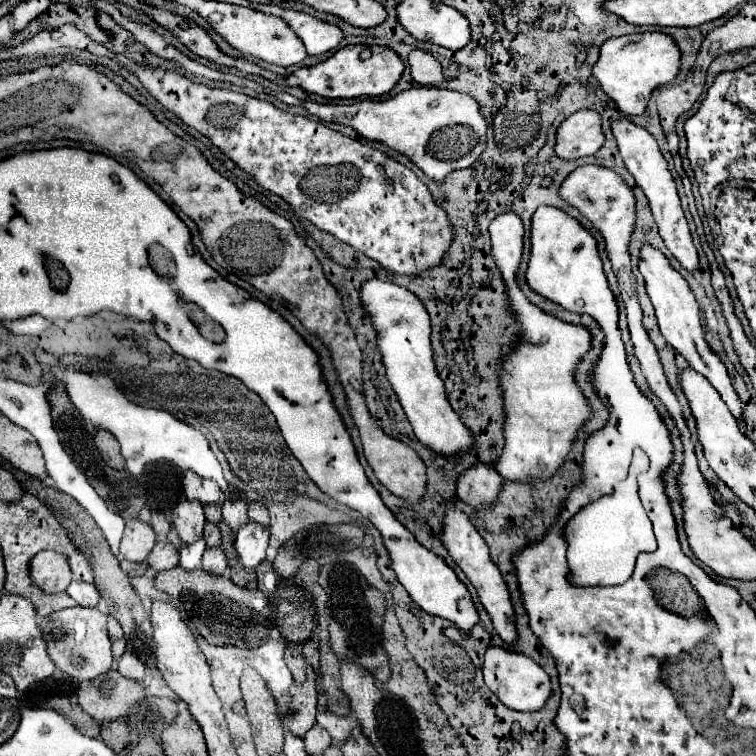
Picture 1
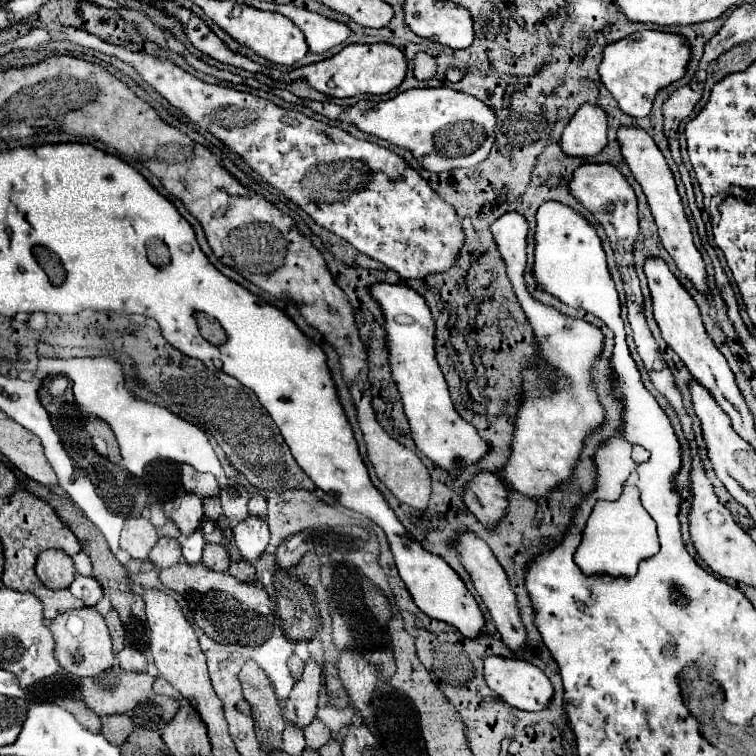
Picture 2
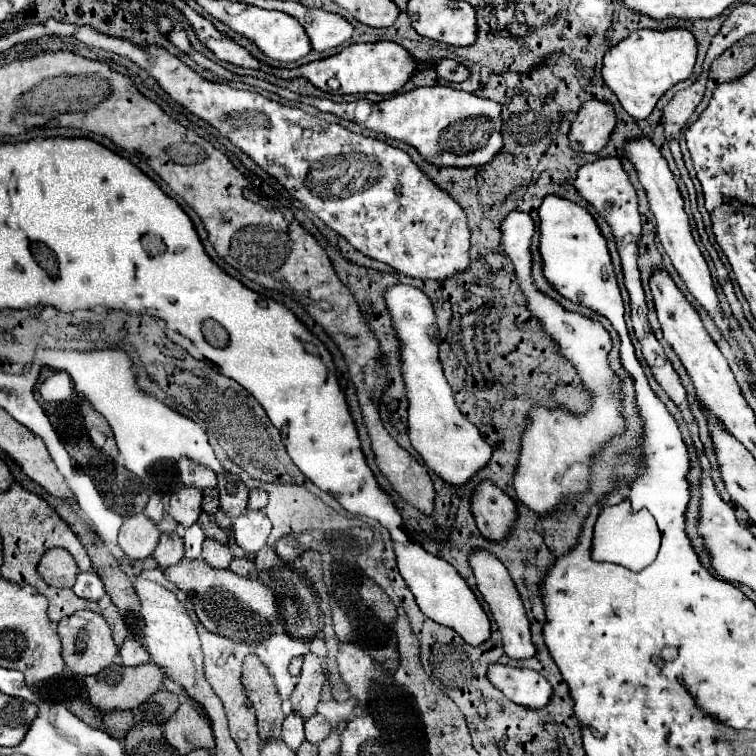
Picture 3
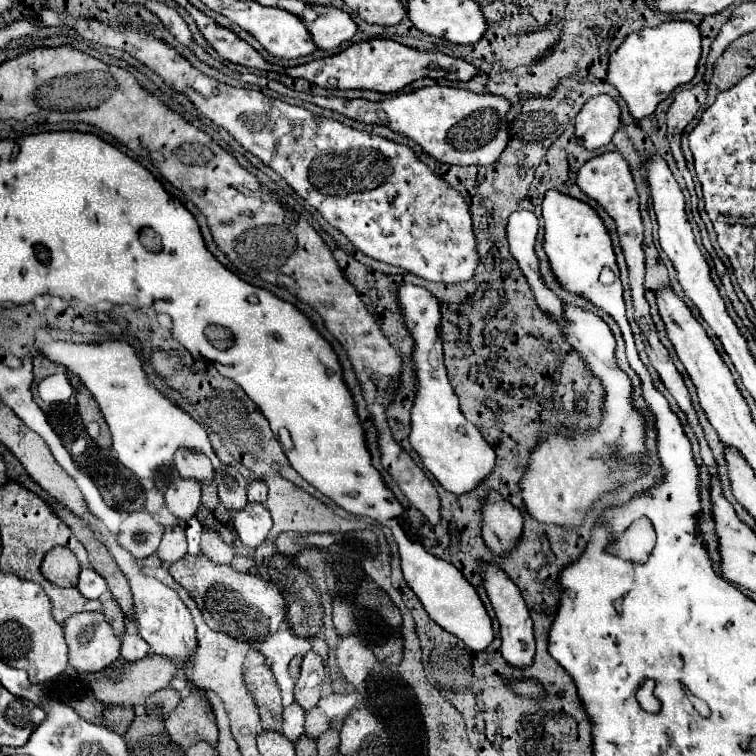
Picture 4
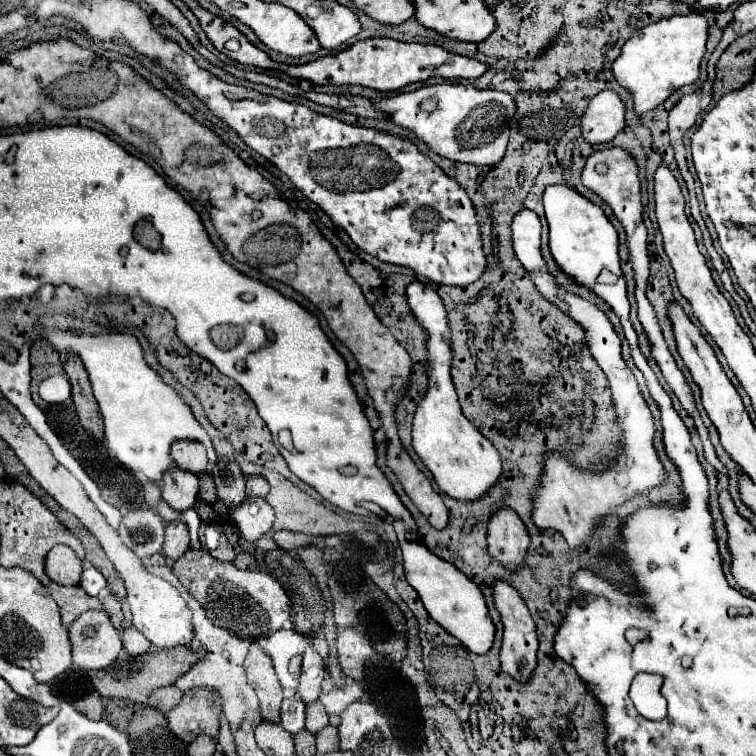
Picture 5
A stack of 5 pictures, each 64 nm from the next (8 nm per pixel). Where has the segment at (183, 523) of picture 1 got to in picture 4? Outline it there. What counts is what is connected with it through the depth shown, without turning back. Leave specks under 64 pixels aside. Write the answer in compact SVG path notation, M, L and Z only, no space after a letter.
M172 476L168 482L168 488L164 492L164 500L168 510L180 518L188 520L196 514L200 506L200 482L192 478L180 478Z

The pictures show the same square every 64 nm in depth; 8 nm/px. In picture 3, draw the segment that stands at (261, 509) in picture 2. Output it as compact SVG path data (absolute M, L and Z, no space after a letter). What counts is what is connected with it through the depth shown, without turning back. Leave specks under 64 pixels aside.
M252 488L250 490L250 508L254 506L254 508L262 508L264 504L268 502L268 492L266 490L262 490L262 488Z

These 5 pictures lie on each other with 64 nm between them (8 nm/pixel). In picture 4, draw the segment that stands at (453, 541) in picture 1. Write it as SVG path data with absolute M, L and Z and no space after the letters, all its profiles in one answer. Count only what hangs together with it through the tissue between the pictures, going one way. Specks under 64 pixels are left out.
M488 568L484 572L484 586L488 592L488 598L492 602L492 608L496 612L496 618L500 622L500 636L502 636L502 658L512 666L512 668L526 668L532 666L534 660L534 630L532 630L532 618L530 612L524 604L524 598L520 596L520 590L508 576L504 576L502 568Z

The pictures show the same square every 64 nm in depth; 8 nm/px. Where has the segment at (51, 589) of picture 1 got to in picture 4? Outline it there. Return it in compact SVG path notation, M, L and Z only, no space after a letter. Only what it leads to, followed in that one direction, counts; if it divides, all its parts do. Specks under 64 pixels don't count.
M52 548L42 562L42 574L56 586L76 586L78 584L78 560L76 556L64 548Z

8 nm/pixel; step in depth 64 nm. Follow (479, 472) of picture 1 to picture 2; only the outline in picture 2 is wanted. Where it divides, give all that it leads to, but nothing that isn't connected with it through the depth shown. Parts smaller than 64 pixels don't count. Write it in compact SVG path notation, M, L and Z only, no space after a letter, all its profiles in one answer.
M480 472L466 484L464 504L484 528L492 528L506 516L508 488L492 472Z

